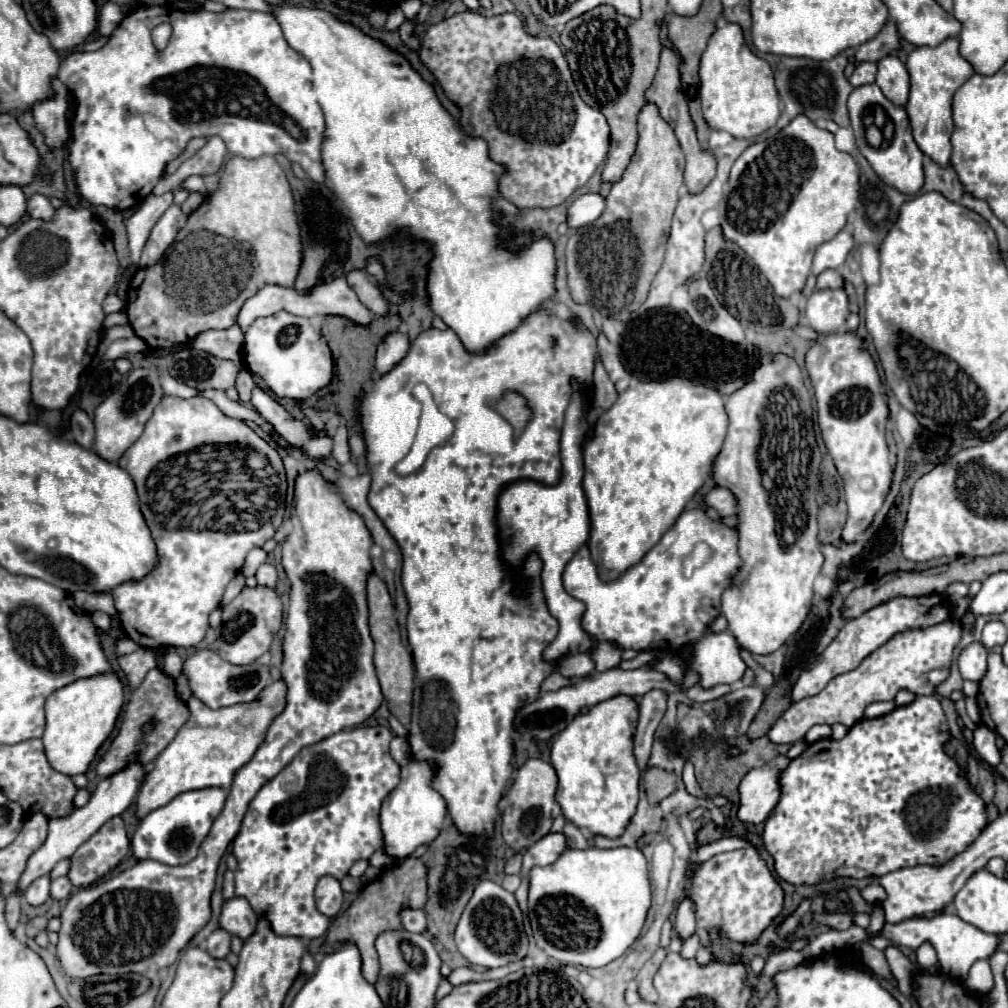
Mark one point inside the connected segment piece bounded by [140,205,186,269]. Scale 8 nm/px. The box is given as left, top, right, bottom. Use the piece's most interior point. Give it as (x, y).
(164, 232)

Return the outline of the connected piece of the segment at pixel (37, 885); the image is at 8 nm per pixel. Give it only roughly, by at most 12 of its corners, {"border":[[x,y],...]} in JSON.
{"border":[[38,877],[24,893],[26,903],[42,905],[50,899],[50,879]]}

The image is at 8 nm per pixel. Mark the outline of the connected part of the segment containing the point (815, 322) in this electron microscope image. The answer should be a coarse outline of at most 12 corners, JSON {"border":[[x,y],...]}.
{"border":[[844,289],[814,291],[806,323],[822,335],[842,331]]}

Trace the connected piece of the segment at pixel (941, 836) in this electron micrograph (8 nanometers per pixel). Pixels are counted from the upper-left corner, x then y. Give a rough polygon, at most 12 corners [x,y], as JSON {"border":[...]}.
{"border":[[934,697],[780,773],[790,885],[940,867],[988,825]]}

